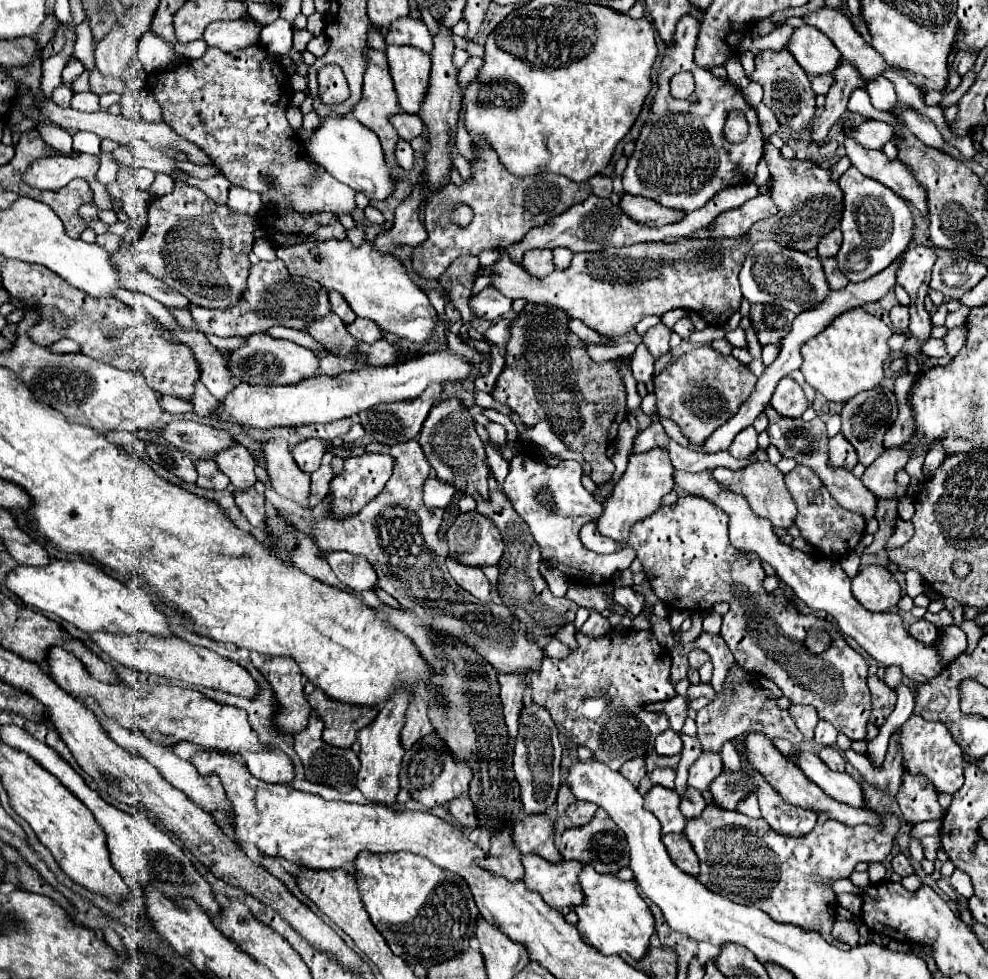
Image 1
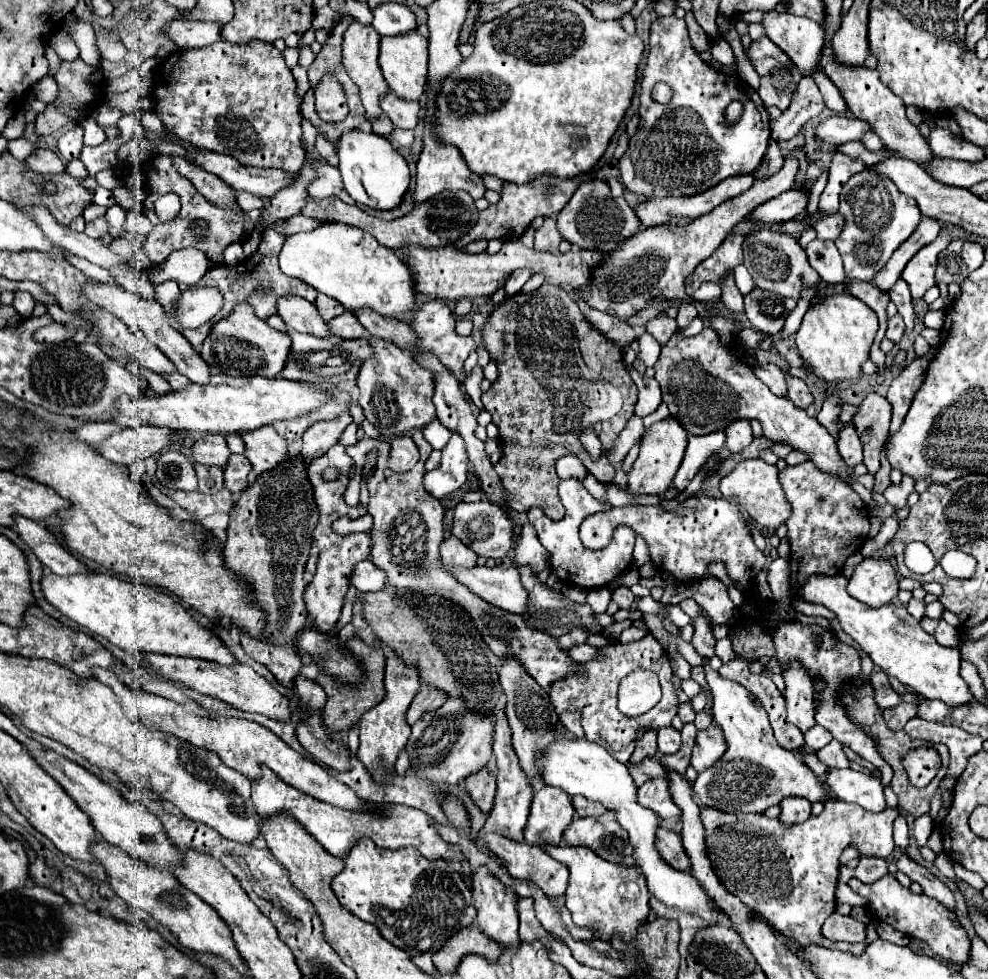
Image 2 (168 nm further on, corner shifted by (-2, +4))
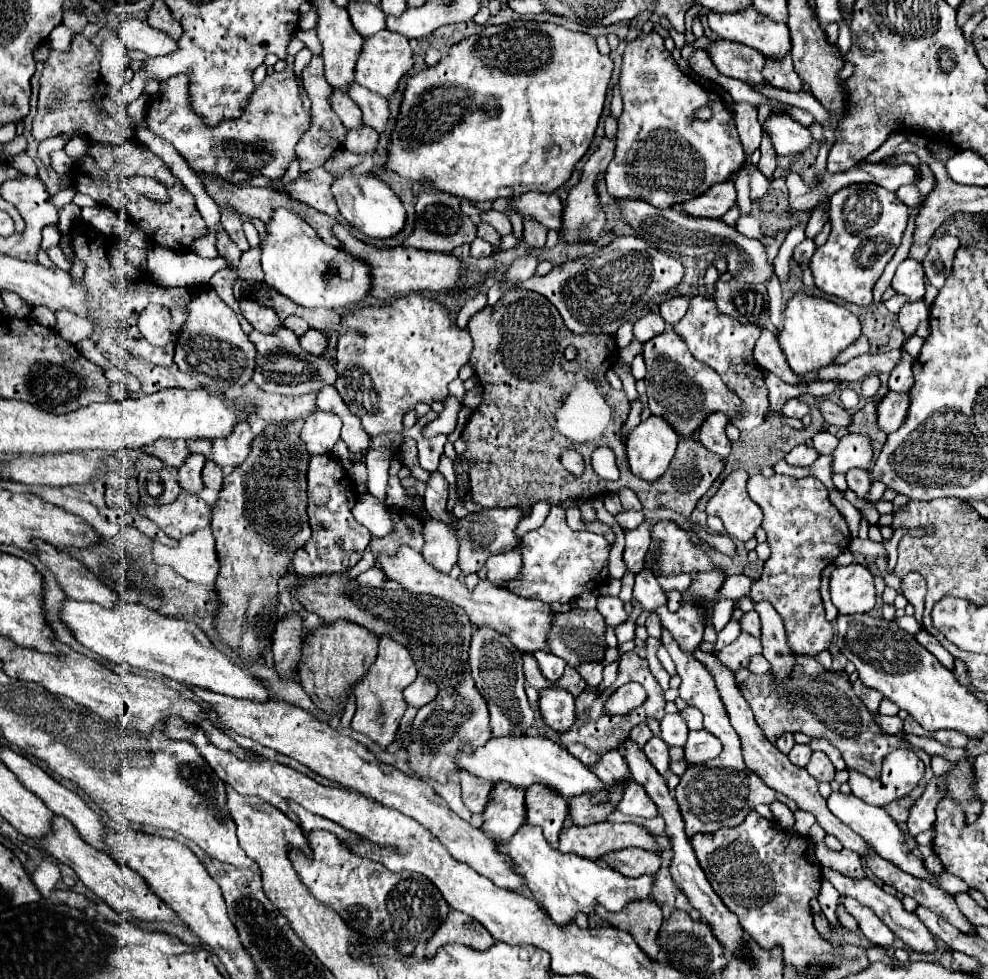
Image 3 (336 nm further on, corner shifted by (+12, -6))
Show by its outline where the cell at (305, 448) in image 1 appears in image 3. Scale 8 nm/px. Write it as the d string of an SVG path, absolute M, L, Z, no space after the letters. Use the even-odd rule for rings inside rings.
M314 411L312 415L306 417L300 437L310 455L322 455L330 453L336 441L340 439L340 427L342 421L338 415L326 411Z

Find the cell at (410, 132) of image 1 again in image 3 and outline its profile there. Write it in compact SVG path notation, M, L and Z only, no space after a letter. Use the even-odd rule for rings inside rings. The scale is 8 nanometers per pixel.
M350 83L348 95L360 107L366 125L374 127L376 131L382 131L386 127L388 117L390 117L390 111L388 111L388 101L384 97L368 91L366 87L360 87L358 83Z

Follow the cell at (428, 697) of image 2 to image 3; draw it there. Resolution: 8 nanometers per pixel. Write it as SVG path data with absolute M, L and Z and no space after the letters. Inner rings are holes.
M418 675L416 681L404 691L404 697L406 697L408 705L420 709L426 703L430 703L436 697L436 693L438 693L436 683L432 683L432 679L428 679L424 675Z

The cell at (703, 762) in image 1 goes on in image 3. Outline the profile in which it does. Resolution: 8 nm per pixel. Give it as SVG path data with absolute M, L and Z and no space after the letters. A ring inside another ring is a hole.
M706 729L690 731L688 743L684 747L684 753L686 753L686 759L688 759L690 765L700 765L708 759L714 759L714 757L720 755L720 751L722 751L720 739L716 739Z

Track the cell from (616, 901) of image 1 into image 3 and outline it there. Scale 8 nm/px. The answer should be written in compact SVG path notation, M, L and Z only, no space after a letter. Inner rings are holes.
M522 825L510 841L496 839L498 851L510 857L514 871L520 873L526 887L534 895L534 899L546 909L546 913L552 917L554 923L564 927L566 923L574 921L578 911L590 913L598 903L602 903L608 911L620 911L630 901L636 899L648 899L652 893L652 879L654 875L640 875L636 879L624 877L618 871L600 865L596 861L588 861L584 857L572 855L572 853L560 853L558 849L552 849L540 827Z

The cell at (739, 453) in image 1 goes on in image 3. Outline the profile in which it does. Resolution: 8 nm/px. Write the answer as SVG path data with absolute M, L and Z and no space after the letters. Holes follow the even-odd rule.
M716 411L716 413L710 413L706 419L704 419L704 423L700 425L700 429L698 429L698 433L700 433L700 443L708 449L708 451L712 451L712 453L718 453L722 459L724 457L728 457L728 453L730 453L730 441L728 441L728 437L726 437L726 433L724 433L724 427L728 425L728 419L726 419L726 415L724 413L720 413L720 411Z

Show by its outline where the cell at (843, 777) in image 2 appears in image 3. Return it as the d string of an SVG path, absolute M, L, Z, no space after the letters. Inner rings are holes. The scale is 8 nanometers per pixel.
M832 793L828 797L828 809L844 823L848 825L852 831L856 831L860 837L864 837L864 841L884 859L888 859L890 863L894 863L900 871L916 877L916 879L924 879L928 881L930 885L934 887L940 887L938 885L938 875L928 871L924 867L924 859L922 857L914 857L910 853L910 849L906 847L906 841L904 841L904 833L900 831L900 827L896 825L896 821L882 809L882 807L872 807L872 805L866 805L862 803L860 799L856 799L854 795L844 795L844 793Z

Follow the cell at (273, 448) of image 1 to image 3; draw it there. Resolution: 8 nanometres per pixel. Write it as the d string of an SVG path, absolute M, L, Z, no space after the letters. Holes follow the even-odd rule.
M236 423L236 431L224 439L212 439L212 451L210 459L218 463L224 471L230 471L238 467L250 453L250 441L254 439L254 433L250 431L250 425Z

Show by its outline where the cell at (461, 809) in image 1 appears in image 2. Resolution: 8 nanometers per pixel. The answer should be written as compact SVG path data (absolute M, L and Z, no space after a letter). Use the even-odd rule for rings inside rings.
M482 767L476 775L466 779L466 791L472 797L472 801L478 805L478 809L488 815L492 809L494 793L496 793L496 779L490 773L488 767Z

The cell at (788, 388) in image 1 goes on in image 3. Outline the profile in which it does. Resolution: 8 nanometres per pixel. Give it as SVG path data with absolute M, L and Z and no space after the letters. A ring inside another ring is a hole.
M790 399L784 407L782 407L782 413L786 417L796 417L796 419L802 419L804 415L810 413L810 405L800 401L800 399Z

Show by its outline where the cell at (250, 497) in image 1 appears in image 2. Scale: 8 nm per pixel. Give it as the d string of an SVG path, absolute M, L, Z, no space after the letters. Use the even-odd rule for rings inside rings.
M234 455L234 457L230 457L228 467L224 471L226 487L232 493L242 493L244 489L250 487L250 483L248 483L248 473L250 471L252 471L252 465L250 465L250 461L246 461L246 455Z

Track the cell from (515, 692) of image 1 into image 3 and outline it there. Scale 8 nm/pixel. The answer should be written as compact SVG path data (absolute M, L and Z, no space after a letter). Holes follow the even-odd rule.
M496 783L492 789L492 797L486 805L484 817L484 831L490 837L510 839L520 829L520 825L526 823L524 788L510 783Z

